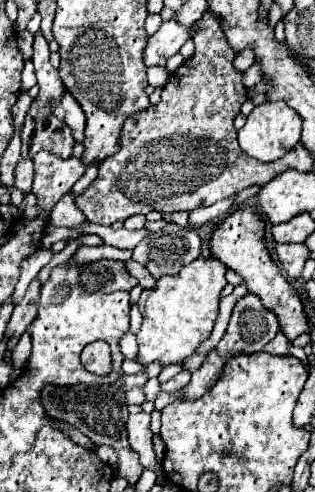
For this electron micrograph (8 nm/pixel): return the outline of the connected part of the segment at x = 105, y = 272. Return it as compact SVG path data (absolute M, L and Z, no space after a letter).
M114 260L90 262L82 272L80 282L86 292L114 292L114 290L130 292L138 284L138 280L126 272L124 262Z

